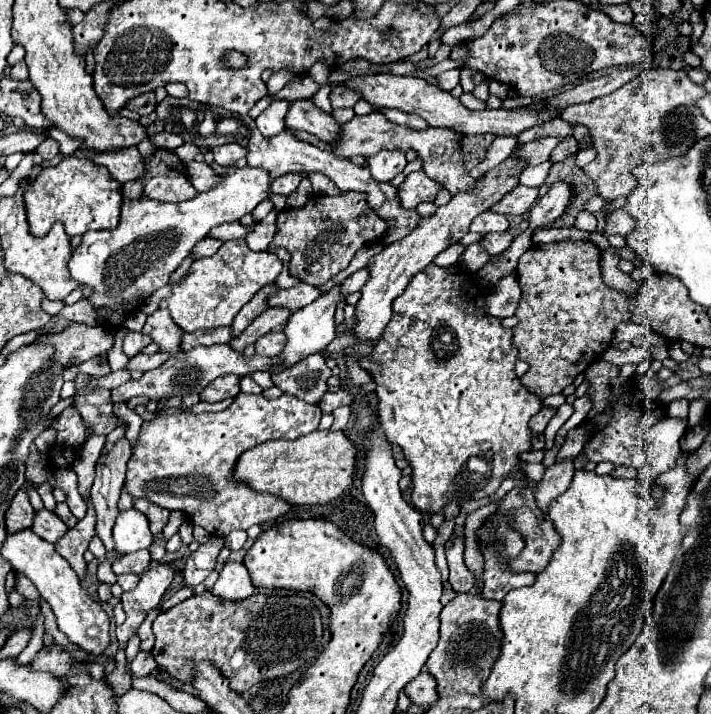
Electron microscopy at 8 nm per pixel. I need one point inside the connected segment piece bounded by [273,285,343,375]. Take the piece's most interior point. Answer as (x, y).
(310, 329)

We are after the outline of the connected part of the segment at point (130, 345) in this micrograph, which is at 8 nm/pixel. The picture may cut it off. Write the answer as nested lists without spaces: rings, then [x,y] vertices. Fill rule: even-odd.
[[[129,331],[123,339],[123,351],[127,357],[135,357],[143,347],[147,347],[151,343],[151,337],[147,337],[141,331]]]

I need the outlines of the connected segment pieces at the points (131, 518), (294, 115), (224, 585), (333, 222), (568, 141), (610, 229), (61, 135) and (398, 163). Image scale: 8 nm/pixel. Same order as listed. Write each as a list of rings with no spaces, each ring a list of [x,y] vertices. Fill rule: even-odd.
[[[127,509],[117,515],[113,537],[115,537],[115,549],[125,553],[147,549],[153,541],[153,535],[149,531],[149,521],[137,509]]]
[[[309,99],[291,101],[291,109],[285,121],[289,129],[307,131],[329,145],[333,145],[341,137],[341,125],[329,113],[317,109]]]
[[[227,561],[225,567],[219,571],[217,583],[209,591],[215,597],[219,597],[221,601],[231,601],[233,603],[233,601],[243,601],[243,599],[251,597],[255,587],[253,587],[251,577],[249,577],[243,563]]]
[[[347,191],[335,197],[313,195],[299,209],[283,209],[277,215],[277,233],[269,247],[283,247],[291,253],[289,275],[309,285],[323,285],[341,273],[353,259],[353,255],[367,243],[383,237],[387,223],[377,217],[363,193]]]
[[[565,137],[563,143],[559,143],[551,153],[551,163],[559,163],[571,155],[577,155],[577,151],[579,151],[579,143],[575,141],[575,137]]]
[[[617,209],[609,215],[609,225],[607,225],[607,235],[627,235],[635,229],[631,217],[623,211],[623,209]]]
[[[52,127],[47,130],[47,136],[56,140],[60,145],[60,153],[63,155],[72,155],[82,144],[82,140],[72,138],[57,127]]]
[[[379,151],[369,157],[371,177],[379,183],[389,183],[395,175],[403,173],[407,161],[403,151]]]

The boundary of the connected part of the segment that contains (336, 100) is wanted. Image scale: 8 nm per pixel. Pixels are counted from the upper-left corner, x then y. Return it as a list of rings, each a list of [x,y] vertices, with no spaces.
[[[339,85],[339,87],[331,89],[329,99],[331,99],[333,107],[353,107],[361,97],[359,97],[359,93],[355,93],[355,89],[347,89],[345,85]]]

